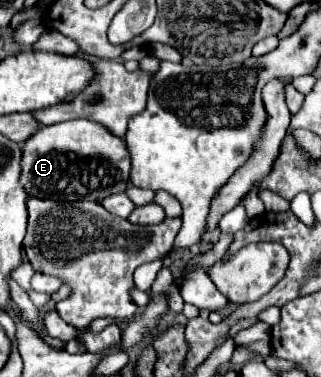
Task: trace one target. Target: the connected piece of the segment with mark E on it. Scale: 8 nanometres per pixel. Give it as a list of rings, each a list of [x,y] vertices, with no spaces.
[[[88,119],[64,121],[52,127],[40,127],[36,135],[30,135],[22,145],[22,159],[20,159],[20,185],[26,189],[30,197],[38,199],[56,199],[56,201],[102,201],[114,193],[122,193],[128,185],[130,173],[130,155],[126,149],[124,139],[112,135],[106,127],[92,123]]]

